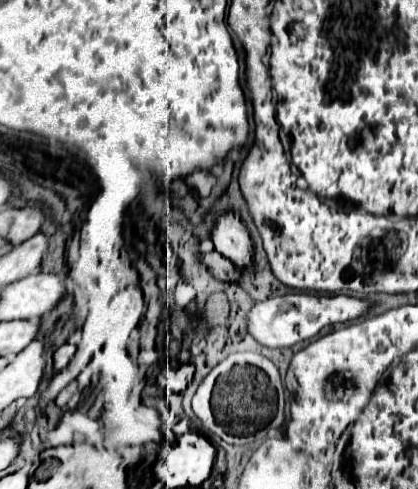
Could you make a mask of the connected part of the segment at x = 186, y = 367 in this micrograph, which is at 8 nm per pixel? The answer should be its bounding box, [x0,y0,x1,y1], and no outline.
[162,363,194,394]

